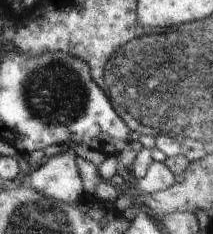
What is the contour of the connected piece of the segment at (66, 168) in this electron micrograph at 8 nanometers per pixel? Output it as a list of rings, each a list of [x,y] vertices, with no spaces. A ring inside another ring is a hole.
[[[73,150],[50,156],[48,161],[22,180],[28,181],[36,191],[65,204],[76,201],[82,195],[82,179]]]

